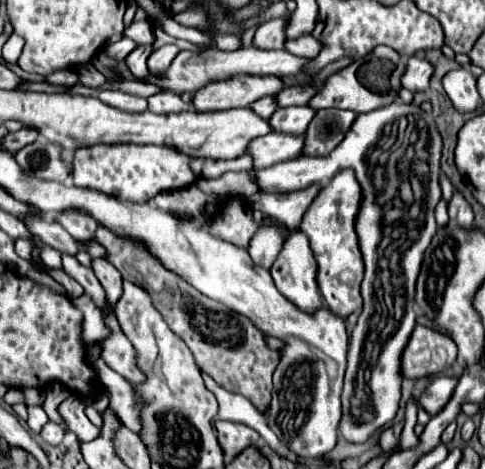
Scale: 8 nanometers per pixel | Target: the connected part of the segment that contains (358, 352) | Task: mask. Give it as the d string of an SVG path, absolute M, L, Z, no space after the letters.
M394 103L394 107L382 107L378 111L370 111L370 115L358 115L346 139L326 157L302 155L298 159L282 161L272 167L254 169L254 183L264 193L288 193L306 189L314 183L328 183L340 169L348 167L356 171L356 179L362 187L364 197L358 213L356 231L366 265L362 281L364 309L350 339L348 367L342 391L342 421L340 421L340 433L350 443L366 443L376 431L388 425L398 411L400 383L402 383L402 375L398 375L398 355L402 355L402 347L406 347L406 339L410 339L410 331L416 327L416 315L418 315L418 307L414 301L416 277L420 271L422 255L436 231L434 207L442 197L438 185L440 149L442 149L442 137L438 133L434 119L430 119L416 105Z

